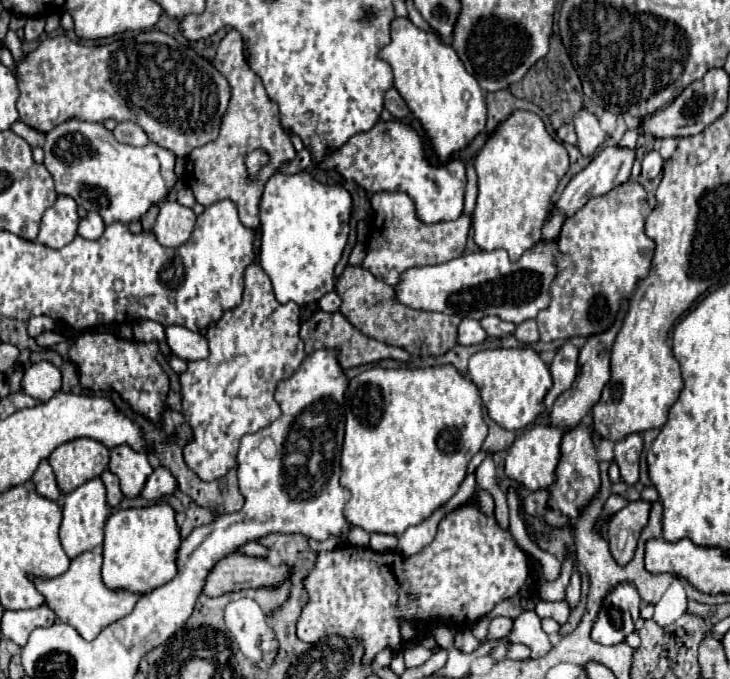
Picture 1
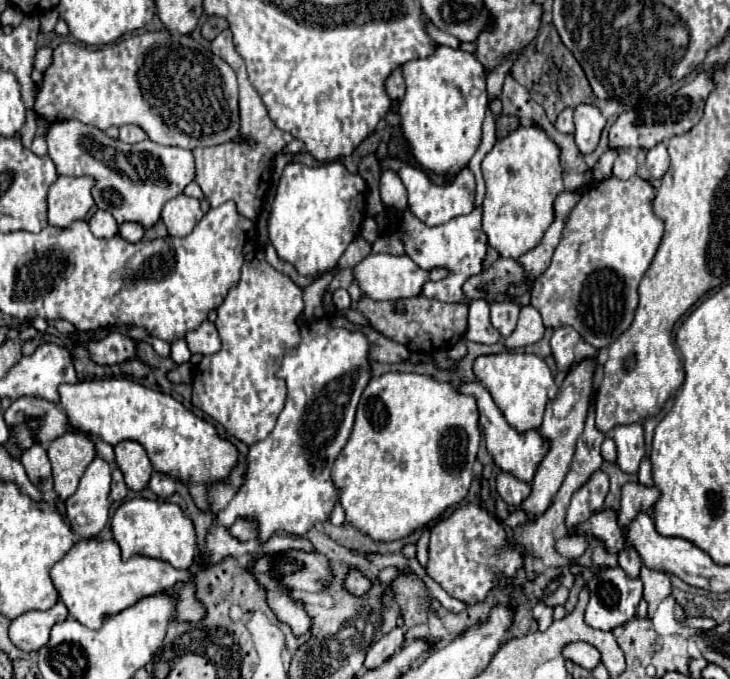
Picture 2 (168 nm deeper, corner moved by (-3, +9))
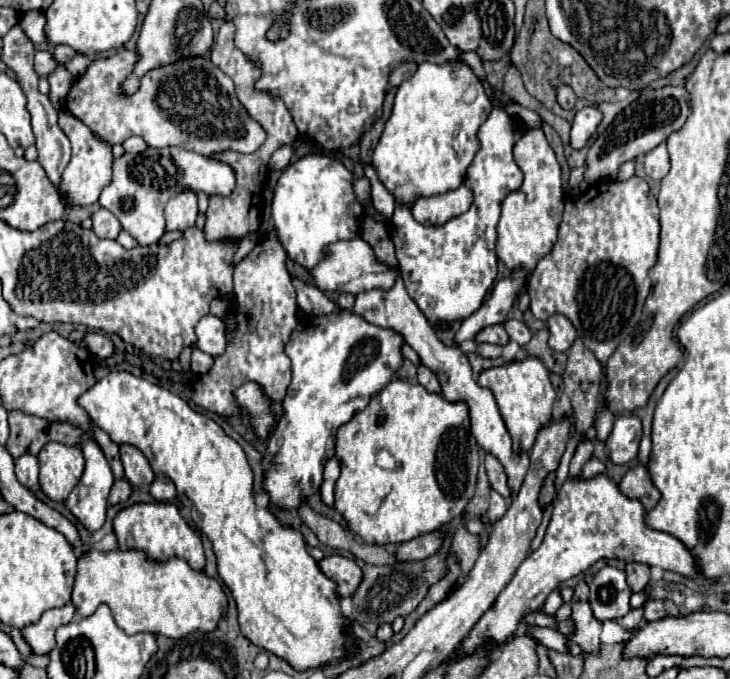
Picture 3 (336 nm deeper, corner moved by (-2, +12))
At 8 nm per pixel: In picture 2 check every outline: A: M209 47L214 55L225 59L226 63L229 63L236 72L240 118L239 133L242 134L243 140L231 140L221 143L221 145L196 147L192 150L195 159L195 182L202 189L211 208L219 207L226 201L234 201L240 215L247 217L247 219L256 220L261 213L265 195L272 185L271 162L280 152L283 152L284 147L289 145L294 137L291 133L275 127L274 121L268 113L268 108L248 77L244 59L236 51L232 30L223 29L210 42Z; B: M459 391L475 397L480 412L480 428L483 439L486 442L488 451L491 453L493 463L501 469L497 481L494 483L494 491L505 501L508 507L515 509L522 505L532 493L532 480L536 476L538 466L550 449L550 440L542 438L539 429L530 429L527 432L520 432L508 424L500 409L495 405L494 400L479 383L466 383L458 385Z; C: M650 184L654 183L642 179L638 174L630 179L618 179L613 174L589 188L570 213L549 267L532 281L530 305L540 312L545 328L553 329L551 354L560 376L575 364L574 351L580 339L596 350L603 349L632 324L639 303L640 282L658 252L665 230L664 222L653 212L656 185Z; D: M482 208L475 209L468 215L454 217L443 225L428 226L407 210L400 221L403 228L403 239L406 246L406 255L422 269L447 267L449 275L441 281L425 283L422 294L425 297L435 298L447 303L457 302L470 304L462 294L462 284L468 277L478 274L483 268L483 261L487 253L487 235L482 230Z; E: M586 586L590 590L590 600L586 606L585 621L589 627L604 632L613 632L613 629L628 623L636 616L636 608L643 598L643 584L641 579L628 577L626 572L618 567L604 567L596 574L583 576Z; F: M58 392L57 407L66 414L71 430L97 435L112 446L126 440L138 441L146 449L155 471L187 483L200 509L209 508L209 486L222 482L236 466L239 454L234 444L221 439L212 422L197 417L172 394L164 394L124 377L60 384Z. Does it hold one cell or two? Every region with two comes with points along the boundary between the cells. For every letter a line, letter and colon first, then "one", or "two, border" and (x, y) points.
A: one
B: two, border (501, 472), (508, 472), (520, 480), (530, 483)
C: two, border (553, 330), (560, 326), (568, 325), (581, 338)
D: one
E: one
F: one

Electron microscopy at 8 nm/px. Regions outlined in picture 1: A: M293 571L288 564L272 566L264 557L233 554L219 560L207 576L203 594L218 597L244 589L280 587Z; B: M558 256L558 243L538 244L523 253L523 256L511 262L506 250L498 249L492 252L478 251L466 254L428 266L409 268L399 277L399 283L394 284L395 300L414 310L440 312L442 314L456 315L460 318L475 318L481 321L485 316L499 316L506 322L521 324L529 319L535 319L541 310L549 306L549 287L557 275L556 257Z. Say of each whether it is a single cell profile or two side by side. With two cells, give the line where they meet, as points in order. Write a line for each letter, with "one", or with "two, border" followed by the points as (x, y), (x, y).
A: one
B: one

